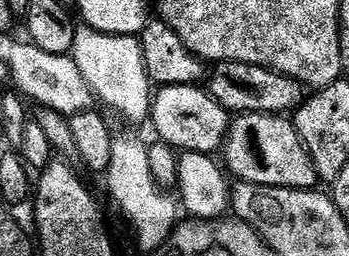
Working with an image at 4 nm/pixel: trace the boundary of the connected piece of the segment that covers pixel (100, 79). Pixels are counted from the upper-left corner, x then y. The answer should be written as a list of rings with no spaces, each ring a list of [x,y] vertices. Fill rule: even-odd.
[[[84,24],[76,31],[70,56],[78,64],[86,84],[101,107],[109,106],[128,122],[149,121],[154,101],[154,84],[148,79],[139,37],[131,34],[103,34]]]

